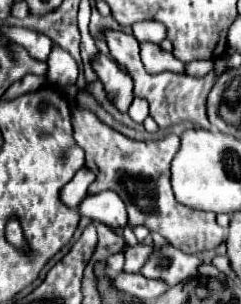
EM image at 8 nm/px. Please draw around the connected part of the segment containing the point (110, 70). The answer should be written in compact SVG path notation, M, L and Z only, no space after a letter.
M98 52L92 60L92 70L96 72L96 76L104 82L104 88L110 96L110 100L116 104L116 108L120 112L128 112L128 106L132 104L132 78L128 78L128 74L124 74L124 70L108 56L104 56L102 52Z

